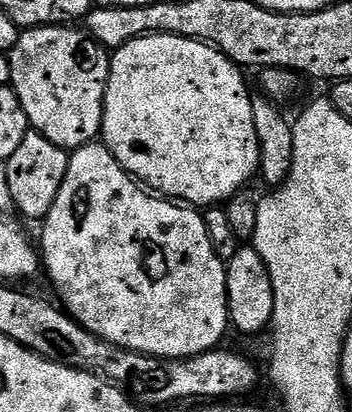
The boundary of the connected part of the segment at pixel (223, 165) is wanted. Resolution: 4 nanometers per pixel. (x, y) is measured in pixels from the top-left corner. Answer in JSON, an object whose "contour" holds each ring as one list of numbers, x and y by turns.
{"contour":[[145,34,141,38,134,38,126,42,120,50,114,51,111,57,111,71,107,81,107,91,103,97,103,128,101,138,104,143,111,142,159,142,159,146,147,146,143,150,143,178,141,182,148,191,186,204,192,208,204,208,214,202,226,203,227,199,238,190,244,189,252,177,256,177,259,168,259,145,257,144,257,128,253,128,253,97,252,91,247,91,247,82,243,79,244,71,236,66,230,58,209,46,199,42,196,38,182,38,176,34]]}

